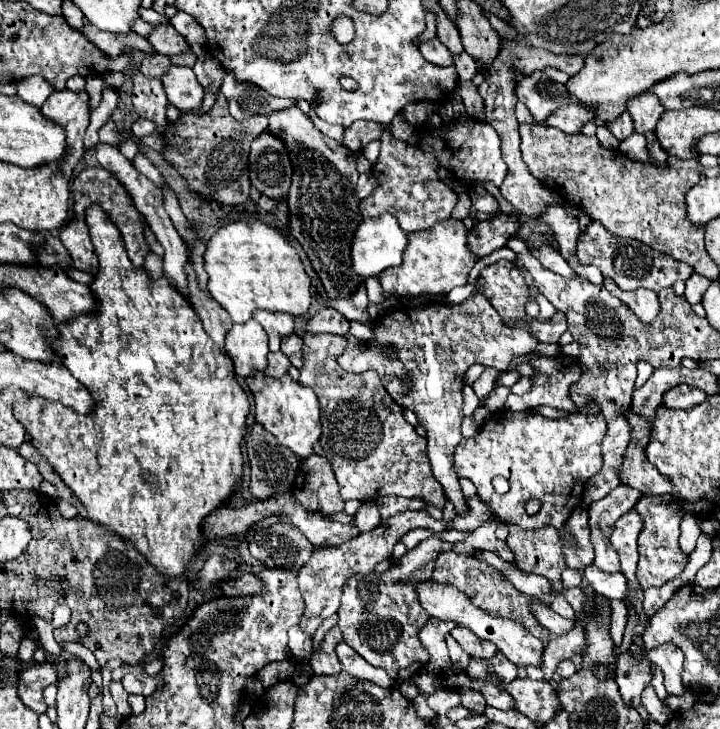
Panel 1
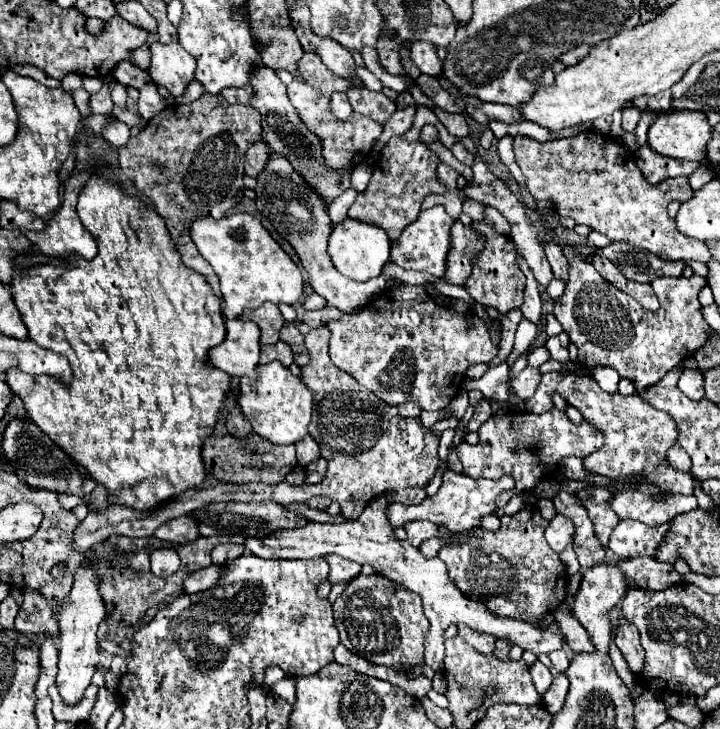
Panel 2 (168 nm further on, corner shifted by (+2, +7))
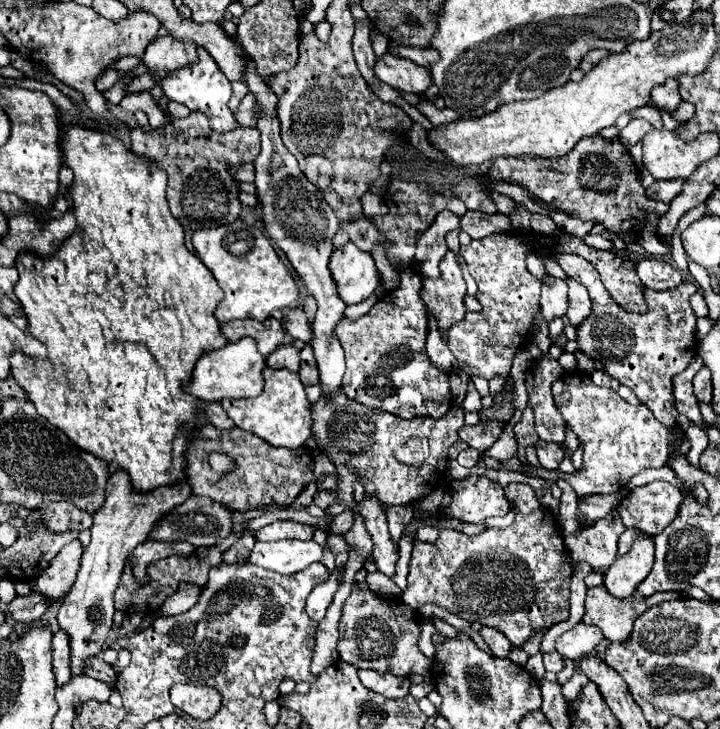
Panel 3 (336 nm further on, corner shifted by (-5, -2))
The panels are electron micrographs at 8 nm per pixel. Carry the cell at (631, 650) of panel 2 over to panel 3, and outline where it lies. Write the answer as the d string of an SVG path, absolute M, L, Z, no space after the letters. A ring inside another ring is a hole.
M603 586L587 588L583 622L599 626L605 638L609 638L611 642L625 642L633 630L633 622L637 616L641 616L653 604L675 600L679 596L679 592L657 592L649 598L615 600L615 596L611 596Z

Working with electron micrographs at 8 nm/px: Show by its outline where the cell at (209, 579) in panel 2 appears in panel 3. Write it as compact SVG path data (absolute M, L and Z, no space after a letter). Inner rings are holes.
M179 584L179 590L169 596L163 602L163 608L159 608L159 616L175 616L175 614L183 614L187 612L199 598L201 588L199 586L191 586L191 584Z

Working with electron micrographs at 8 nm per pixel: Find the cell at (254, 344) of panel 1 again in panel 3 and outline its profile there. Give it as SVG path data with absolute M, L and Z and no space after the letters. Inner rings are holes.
M243 338L215 352L203 354L201 360L197 360L191 380L185 384L185 388L203 402L221 402L225 398L253 398L263 392L263 376L261 376L263 368L265 358L259 354L255 340Z

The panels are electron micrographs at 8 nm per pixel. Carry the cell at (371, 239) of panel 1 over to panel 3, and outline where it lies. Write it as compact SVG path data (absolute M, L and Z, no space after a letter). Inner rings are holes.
M347 242L331 254L329 268L345 304L363 302L379 286L379 272L373 256L361 252L353 242Z

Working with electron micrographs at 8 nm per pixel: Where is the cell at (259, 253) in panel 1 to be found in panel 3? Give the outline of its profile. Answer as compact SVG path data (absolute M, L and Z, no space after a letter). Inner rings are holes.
M241 220L217 228L203 228L193 234L193 244L199 260L211 270L223 290L223 300L217 304L215 318L229 322L237 318L253 318L263 322L271 310L287 310L297 306L299 288L289 274L287 266L279 260L267 236Z

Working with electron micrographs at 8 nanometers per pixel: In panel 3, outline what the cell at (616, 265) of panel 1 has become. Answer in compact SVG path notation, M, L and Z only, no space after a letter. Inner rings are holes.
M645 258L637 264L637 274L643 286L653 290L669 290L683 282L681 270L661 258Z

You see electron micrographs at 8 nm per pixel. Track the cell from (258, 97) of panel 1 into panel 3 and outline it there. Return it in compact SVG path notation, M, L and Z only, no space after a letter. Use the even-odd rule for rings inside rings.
M241 80L239 82L231 82L231 86L233 86L233 96L229 100L229 108L231 108L231 112L237 112L237 106L239 106L241 98L247 94L247 86Z

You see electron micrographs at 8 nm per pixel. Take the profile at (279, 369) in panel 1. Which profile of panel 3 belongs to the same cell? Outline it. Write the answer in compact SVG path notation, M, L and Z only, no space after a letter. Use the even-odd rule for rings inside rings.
M283 344L275 352L267 356L269 368L287 368L291 372L299 370L299 352L295 352L293 344Z

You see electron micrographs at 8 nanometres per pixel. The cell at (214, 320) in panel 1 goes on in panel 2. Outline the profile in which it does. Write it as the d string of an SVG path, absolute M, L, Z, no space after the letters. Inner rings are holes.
M204 93L198 101L188 103L188 105L172 105L160 115L152 119L152 125L148 121L146 129L138 133L136 137L130 137L128 145L118 151L120 155L120 167L124 173L130 177L130 181L148 195L148 199L154 203L156 211L160 217L164 217L166 227L170 231L172 241L176 243L178 255L182 255L182 263L188 265L190 269L198 271L200 275L206 277L208 285L212 287L214 295L222 299L220 287L216 273L208 265L208 261L202 259L198 253L192 237L190 237L190 227L198 217L212 217L212 219L222 219L224 213L238 205L244 197L244 155L248 147L260 139L262 127L260 127L260 113L250 107L250 105L228 105L228 101L222 95L208 95ZM156 165L162 165L164 171L162 175L152 175L156 171Z

